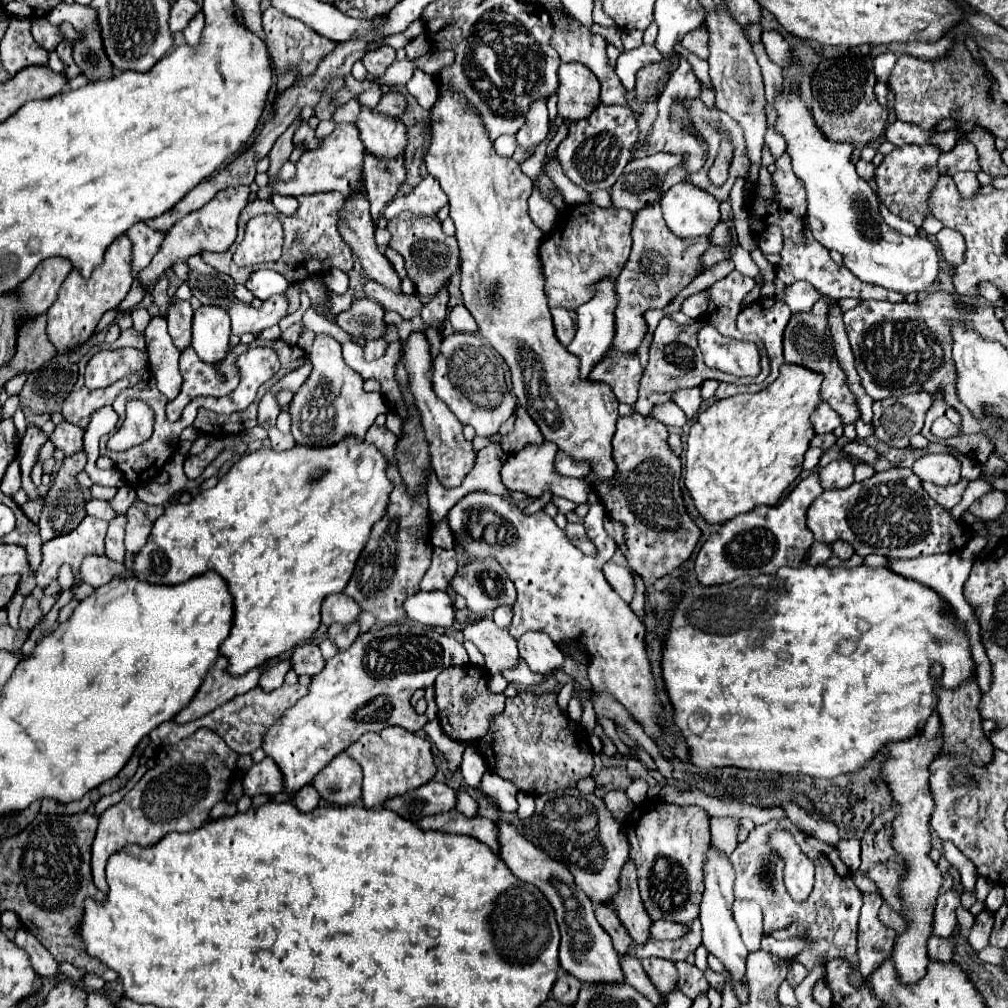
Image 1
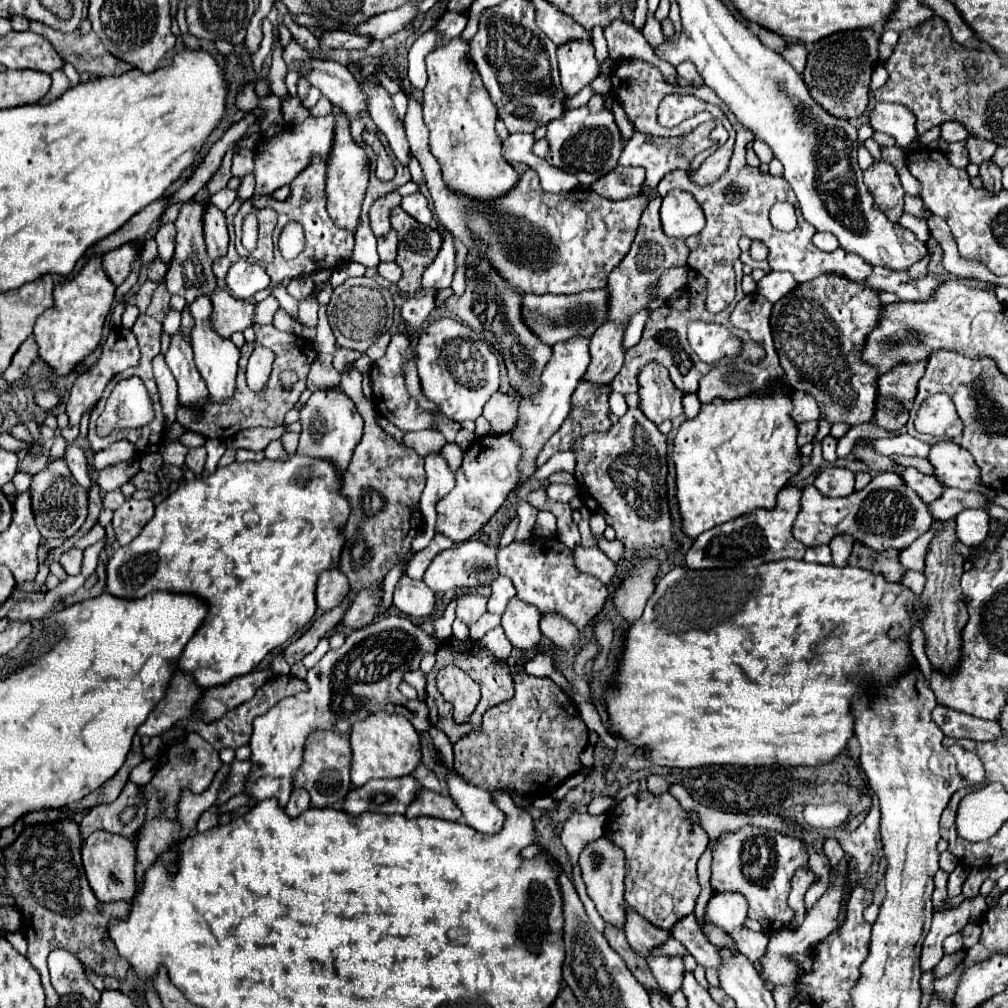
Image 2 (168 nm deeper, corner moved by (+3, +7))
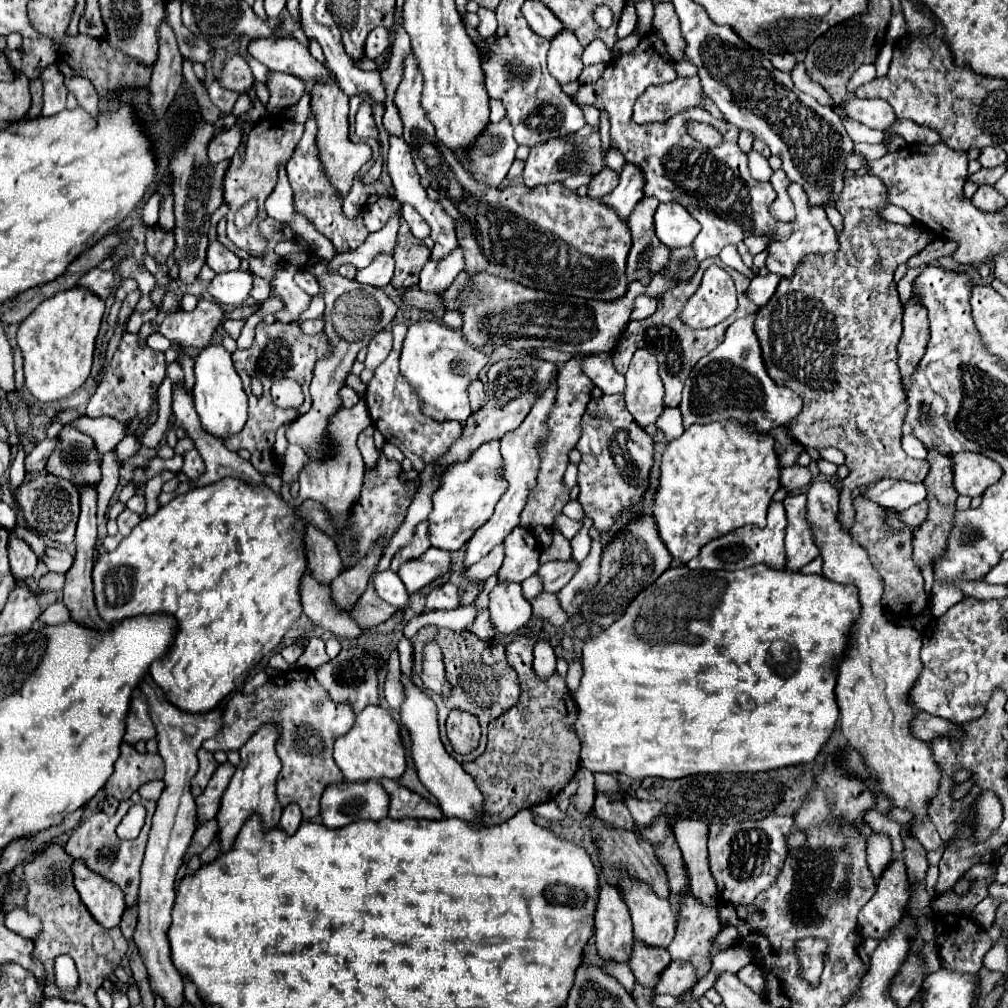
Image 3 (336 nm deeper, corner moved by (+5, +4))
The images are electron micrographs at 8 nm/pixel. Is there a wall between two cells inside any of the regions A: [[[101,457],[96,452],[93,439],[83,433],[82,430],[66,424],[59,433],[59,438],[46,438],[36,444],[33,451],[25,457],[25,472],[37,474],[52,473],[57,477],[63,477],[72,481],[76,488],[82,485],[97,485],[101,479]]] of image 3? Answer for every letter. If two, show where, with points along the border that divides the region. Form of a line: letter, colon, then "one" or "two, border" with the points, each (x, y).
A: two, border (59, 438), (58, 443), (47, 457), (44, 465), (45, 471)

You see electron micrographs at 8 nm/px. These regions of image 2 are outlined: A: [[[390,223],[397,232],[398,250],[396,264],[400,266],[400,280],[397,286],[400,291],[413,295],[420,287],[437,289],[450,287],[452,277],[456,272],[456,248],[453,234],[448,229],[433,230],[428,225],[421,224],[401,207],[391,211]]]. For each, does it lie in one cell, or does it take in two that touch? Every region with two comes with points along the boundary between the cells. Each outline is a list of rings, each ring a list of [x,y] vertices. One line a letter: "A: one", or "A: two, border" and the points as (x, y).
A: two, border (442, 230), (441, 245), (436, 256), (422, 272), (421, 286)

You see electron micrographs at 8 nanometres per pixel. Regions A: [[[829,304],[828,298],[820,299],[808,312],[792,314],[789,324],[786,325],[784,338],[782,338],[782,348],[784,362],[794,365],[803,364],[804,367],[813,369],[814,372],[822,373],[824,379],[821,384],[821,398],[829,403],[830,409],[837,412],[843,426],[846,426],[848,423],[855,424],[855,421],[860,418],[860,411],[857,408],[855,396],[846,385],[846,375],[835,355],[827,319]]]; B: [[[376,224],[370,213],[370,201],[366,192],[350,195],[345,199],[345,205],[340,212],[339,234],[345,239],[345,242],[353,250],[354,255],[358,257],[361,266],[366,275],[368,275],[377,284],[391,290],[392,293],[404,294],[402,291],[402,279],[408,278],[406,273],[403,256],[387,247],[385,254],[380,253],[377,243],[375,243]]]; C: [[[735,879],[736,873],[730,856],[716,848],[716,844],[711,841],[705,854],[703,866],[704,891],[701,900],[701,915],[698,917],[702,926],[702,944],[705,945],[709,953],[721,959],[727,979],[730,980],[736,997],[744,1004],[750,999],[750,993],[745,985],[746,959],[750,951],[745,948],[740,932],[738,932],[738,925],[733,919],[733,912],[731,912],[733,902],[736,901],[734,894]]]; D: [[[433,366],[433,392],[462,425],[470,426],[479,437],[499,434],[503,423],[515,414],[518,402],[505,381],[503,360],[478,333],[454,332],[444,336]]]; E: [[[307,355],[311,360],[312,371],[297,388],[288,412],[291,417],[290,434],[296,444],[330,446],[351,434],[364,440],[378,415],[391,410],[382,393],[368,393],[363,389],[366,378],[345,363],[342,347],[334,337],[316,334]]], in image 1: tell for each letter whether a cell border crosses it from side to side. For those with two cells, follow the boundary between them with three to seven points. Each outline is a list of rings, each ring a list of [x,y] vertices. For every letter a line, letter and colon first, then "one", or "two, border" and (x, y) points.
A: one
B: two, border (385, 254), (384, 256), (401, 279)
C: one
D: one
E: one

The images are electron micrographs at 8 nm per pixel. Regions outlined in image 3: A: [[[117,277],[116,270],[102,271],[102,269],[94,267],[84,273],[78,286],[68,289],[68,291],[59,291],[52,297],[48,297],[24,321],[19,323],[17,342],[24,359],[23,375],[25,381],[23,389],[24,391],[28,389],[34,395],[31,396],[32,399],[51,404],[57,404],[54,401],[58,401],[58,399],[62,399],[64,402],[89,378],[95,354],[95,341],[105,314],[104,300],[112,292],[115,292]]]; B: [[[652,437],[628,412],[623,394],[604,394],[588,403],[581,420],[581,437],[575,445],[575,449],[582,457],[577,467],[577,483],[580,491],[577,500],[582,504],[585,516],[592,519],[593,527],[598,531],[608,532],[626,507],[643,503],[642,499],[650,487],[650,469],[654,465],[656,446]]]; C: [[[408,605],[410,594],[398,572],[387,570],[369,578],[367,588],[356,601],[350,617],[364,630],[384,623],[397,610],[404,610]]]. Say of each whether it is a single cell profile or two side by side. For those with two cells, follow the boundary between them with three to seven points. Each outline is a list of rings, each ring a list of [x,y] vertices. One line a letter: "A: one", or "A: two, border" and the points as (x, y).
A: two, border (78, 286), (90, 289), (103, 300)
B: one
C: two, border (372, 577), (372, 583), (377, 594), (397, 609)

